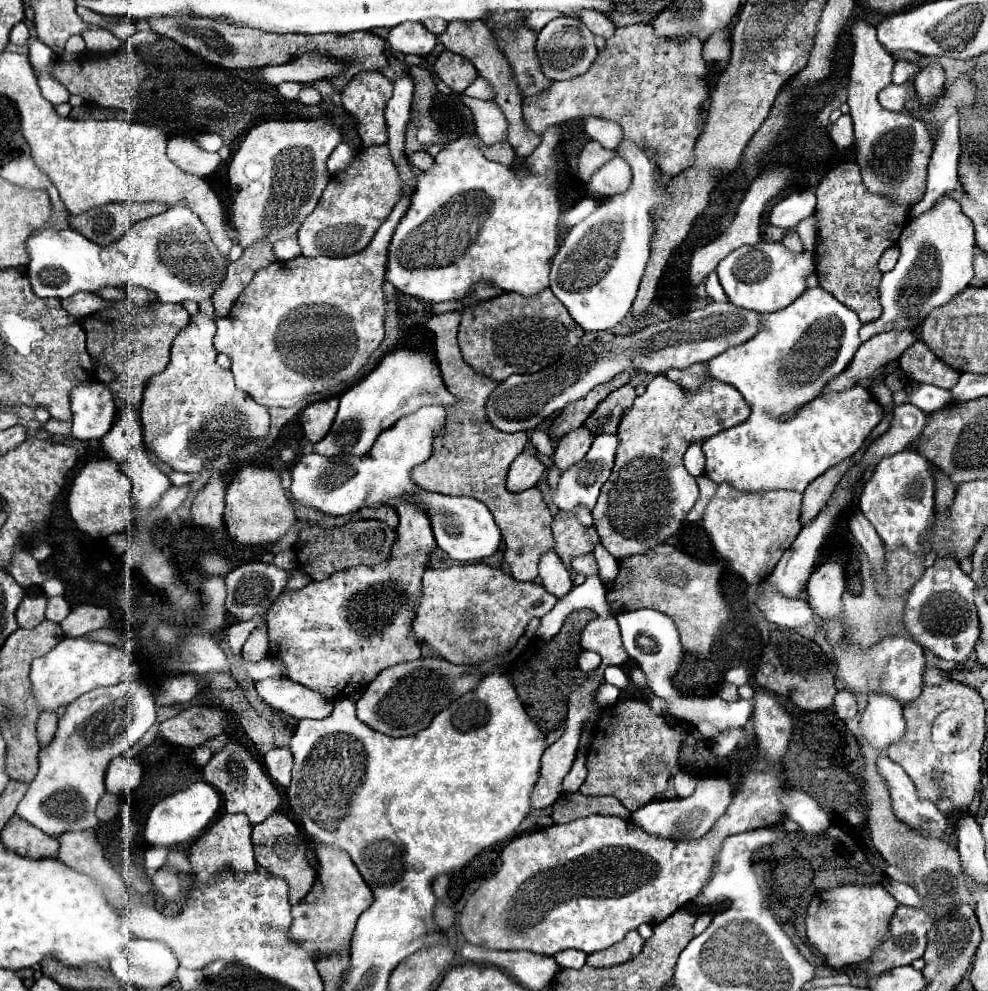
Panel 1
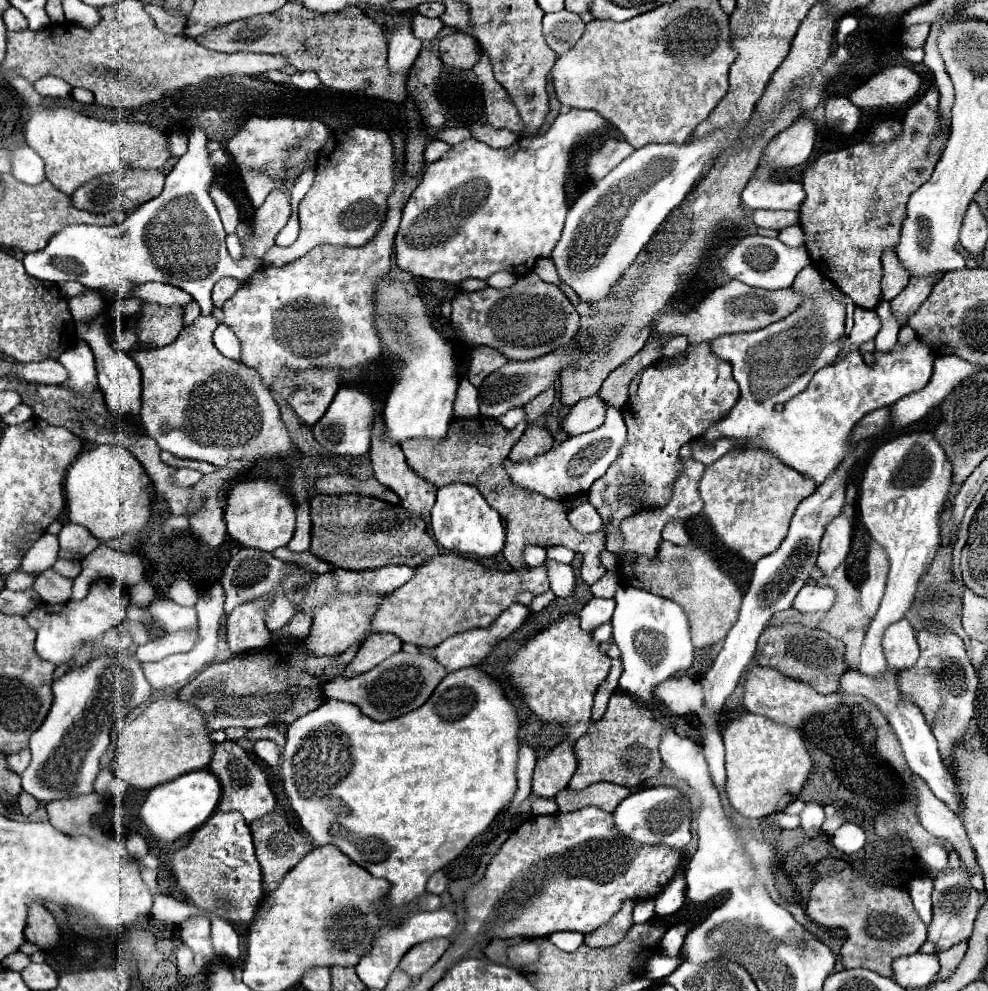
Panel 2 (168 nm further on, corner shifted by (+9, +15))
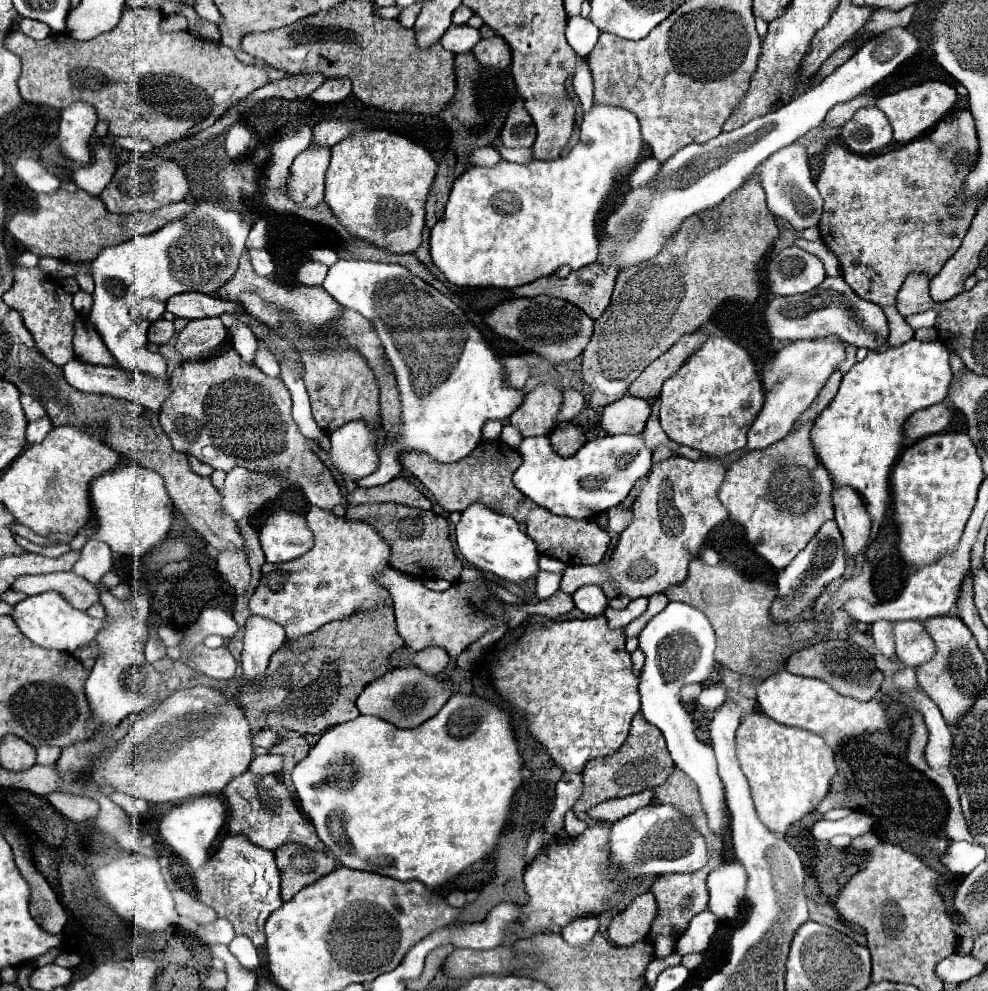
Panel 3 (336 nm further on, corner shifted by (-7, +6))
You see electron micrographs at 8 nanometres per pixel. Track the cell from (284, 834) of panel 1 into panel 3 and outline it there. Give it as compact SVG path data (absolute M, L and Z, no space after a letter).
M284 844L276 852L276 866L282 876L282 900L288 902L302 888L318 882L336 870L338 862L330 852L318 852L300 844Z

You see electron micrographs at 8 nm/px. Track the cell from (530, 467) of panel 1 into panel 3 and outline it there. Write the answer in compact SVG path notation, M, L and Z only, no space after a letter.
M560 422L556 426L556 430L550 434L550 442L560 456L572 456L586 444L586 436L584 436L580 424Z

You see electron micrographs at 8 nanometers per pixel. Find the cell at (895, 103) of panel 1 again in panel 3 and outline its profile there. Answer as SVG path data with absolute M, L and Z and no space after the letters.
M924 82L920 86L910 86L904 90L898 90L894 94L886 94L878 100L878 108L888 116L892 128L894 128L894 140L896 142L910 142L924 134L926 130L934 128L936 122L940 122L946 114L950 114L952 106L958 100L958 92L954 86L948 86L944 82Z

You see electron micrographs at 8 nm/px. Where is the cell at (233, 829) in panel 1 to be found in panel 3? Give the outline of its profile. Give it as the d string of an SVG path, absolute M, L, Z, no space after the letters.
M226 836L220 850L194 872L198 896L204 904L212 906L220 918L232 922L236 934L248 936L256 948L266 944L264 924L268 916L284 902L280 898L280 872L274 862L274 854L254 846L244 836Z

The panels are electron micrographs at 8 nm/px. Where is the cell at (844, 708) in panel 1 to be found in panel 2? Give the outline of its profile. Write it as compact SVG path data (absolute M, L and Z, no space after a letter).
M846 671L840 679L840 691L842 693L860 693L864 697L870 697L872 701L878 701L880 703L880 711L882 715L888 719L888 723L892 725L900 745L902 745L902 751L904 751L904 757L906 757L906 763L910 767L912 773L920 775L928 787L932 789L932 793L944 801L954 813L960 813L960 793L956 793L956 783L952 779L952 775L948 773L948 769L944 767L942 759L938 757L938 747L936 747L936 739L930 731L930 727L926 725L926 719L924 715L920 713L920 709L912 703L904 703L902 697L900 697L900 691L898 691L898 675L888 671L884 675L884 679L872 679L872 677L866 677L866 675L860 675L858 671Z

